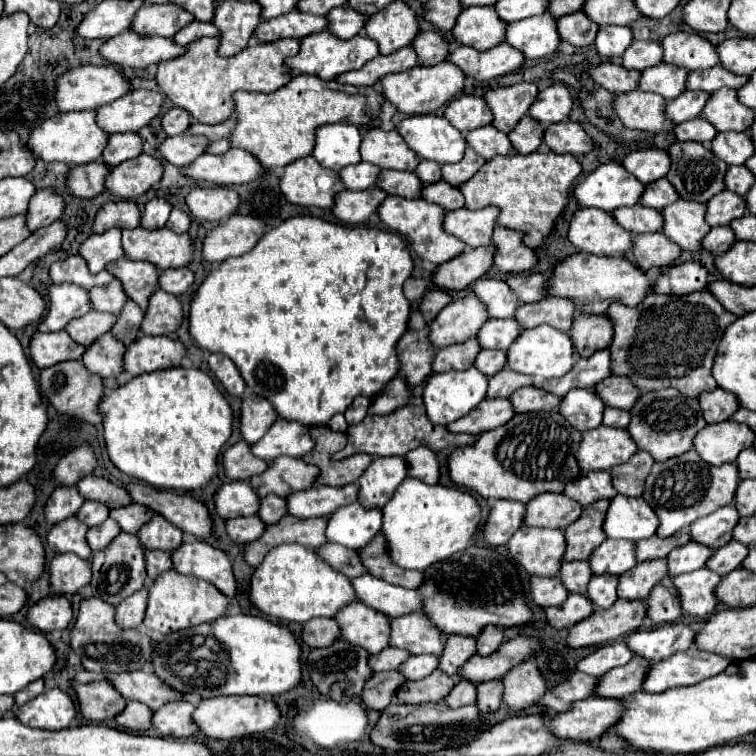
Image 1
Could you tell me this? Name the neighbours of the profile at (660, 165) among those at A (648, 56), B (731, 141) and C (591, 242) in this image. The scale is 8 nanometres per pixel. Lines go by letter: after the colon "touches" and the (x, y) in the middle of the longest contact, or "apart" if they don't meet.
A: apart
B: apart
C: apart

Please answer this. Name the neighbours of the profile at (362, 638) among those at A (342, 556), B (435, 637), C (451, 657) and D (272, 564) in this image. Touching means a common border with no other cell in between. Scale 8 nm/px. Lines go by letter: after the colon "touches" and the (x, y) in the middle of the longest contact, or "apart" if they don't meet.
A: apart
B: touches (389, 632)
C: apart
D: touches (343, 607)

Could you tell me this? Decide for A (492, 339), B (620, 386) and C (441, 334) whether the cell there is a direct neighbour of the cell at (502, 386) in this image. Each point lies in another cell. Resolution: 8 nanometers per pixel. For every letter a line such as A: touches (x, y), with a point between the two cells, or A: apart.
A: apart
B: apart
C: apart

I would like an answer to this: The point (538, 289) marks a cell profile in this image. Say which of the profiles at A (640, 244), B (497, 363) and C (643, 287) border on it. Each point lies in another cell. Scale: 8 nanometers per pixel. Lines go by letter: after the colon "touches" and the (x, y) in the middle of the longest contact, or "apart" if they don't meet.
A: apart
B: apart
C: touches (546, 284)

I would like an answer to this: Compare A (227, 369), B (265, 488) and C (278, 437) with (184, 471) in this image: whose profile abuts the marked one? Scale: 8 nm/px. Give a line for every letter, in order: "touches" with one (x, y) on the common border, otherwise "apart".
A: touches (222, 390)
B: apart
C: apart

